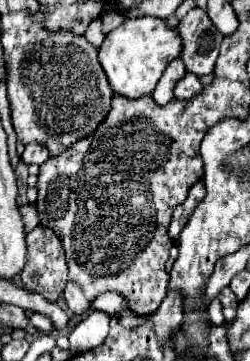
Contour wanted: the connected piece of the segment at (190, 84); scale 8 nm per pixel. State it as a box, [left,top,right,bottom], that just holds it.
[174,73,204,99]

